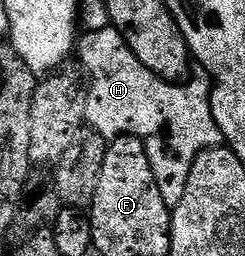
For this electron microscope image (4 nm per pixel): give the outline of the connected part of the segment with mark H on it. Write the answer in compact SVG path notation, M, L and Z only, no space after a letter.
M113 28L102 31L86 32L76 44L76 54L86 70L90 84L87 85L87 106L85 123L89 129L104 140L113 140L119 136L134 136L145 147L149 162L156 175L161 197L172 210L179 205L186 190L188 175L194 160L206 149L225 143L223 132L216 126L211 110L212 81L204 72L181 82L166 81L152 74L136 56L123 36Z

